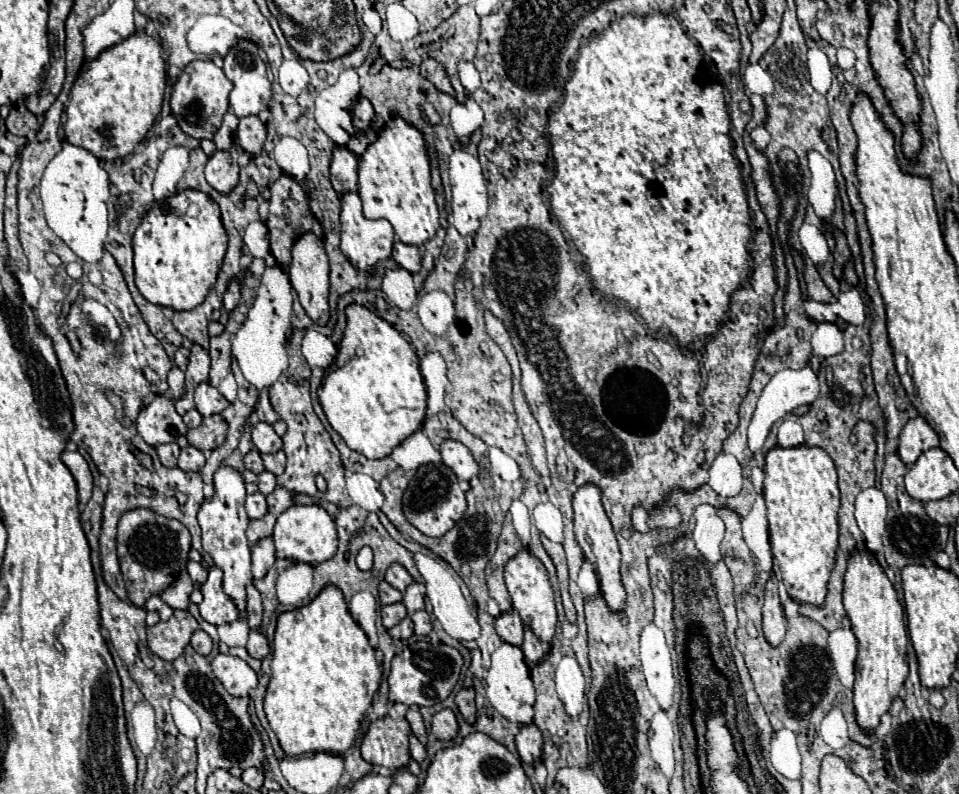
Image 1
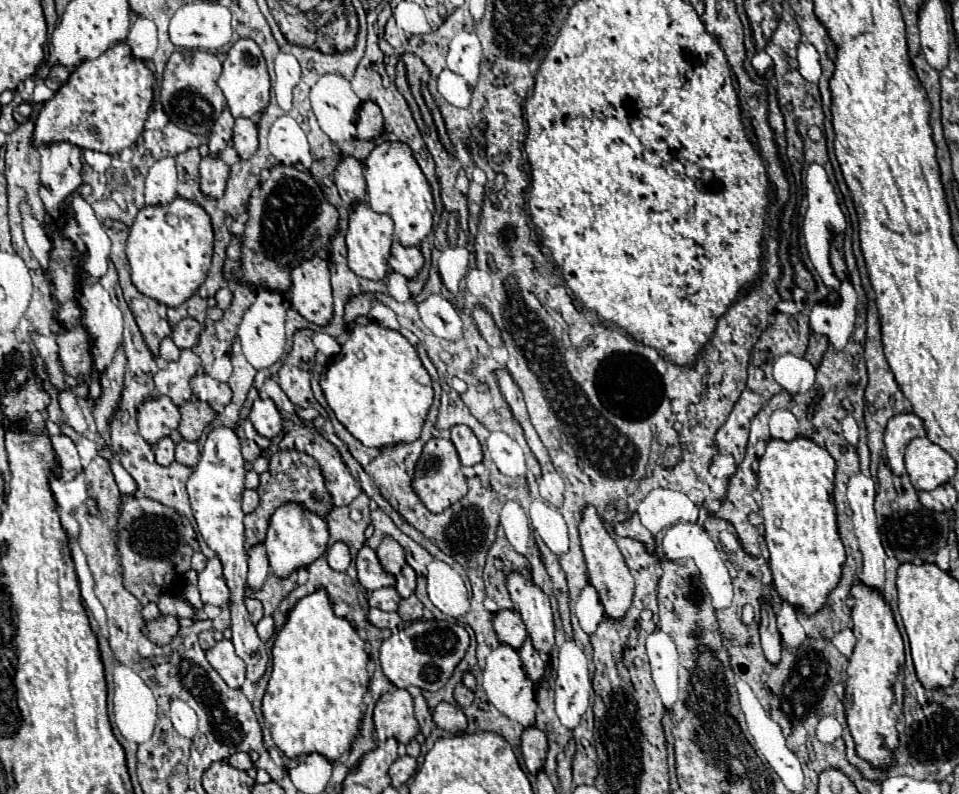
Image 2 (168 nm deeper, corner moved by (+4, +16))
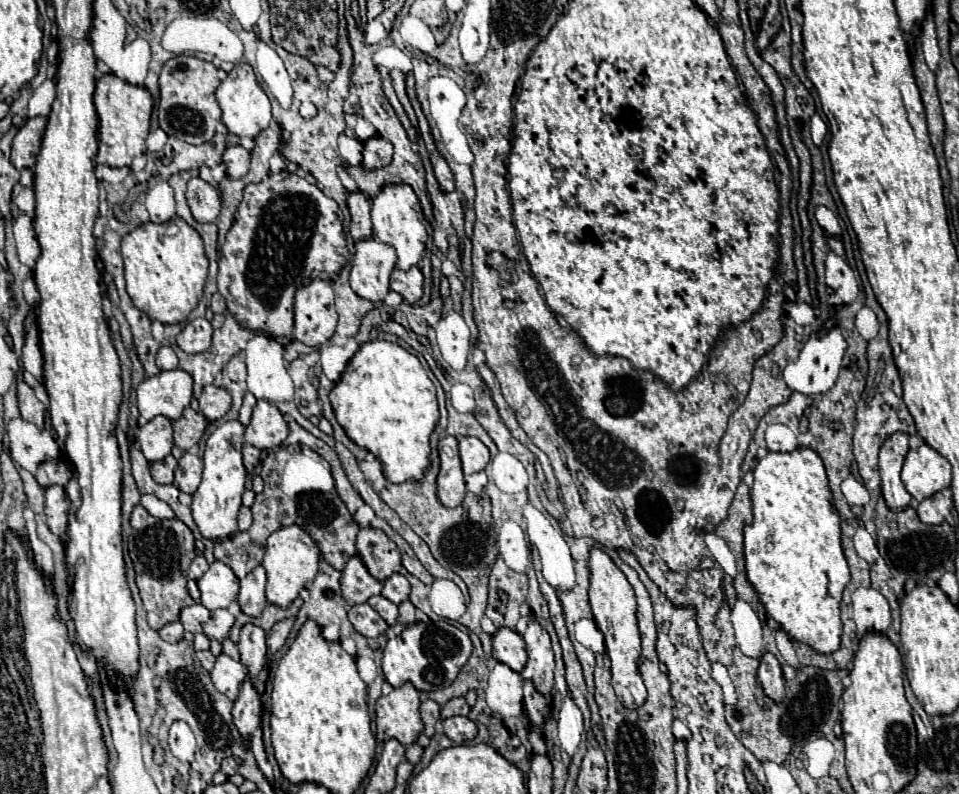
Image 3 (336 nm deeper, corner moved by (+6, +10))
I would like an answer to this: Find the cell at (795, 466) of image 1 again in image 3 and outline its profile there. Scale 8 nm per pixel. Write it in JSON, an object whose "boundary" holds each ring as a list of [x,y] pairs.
{"boundary":[[[812,448],[768,452],[768,456],[758,460],[750,496],[754,520],[744,528],[746,570],[750,584],[766,608],[766,614],[774,618],[792,640],[806,642],[820,654],[836,652],[842,636],[840,598],[844,586],[850,582],[850,572],[840,546],[840,518],[834,508],[822,458],[812,452]]]}

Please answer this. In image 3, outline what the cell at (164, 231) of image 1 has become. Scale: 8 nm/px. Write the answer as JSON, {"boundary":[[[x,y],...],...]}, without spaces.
{"boundary":[[[182,218],[164,224],[144,222],[122,238],[126,290],[138,310],[162,324],[184,322],[196,308],[208,276],[208,258],[202,236]]]}

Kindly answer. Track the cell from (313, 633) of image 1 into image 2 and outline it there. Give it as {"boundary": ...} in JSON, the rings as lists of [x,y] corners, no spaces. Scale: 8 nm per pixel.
{"boundary":[[[318,590],[304,596],[288,614],[286,626],[276,634],[272,648],[272,674],[262,702],[262,712],[270,724],[270,732],[274,732],[274,742],[288,758],[316,752],[330,762],[338,762],[340,756],[352,748],[354,738],[360,734],[362,698],[368,692],[370,682],[366,666],[368,654],[364,640],[344,618],[334,616],[328,594]]]}

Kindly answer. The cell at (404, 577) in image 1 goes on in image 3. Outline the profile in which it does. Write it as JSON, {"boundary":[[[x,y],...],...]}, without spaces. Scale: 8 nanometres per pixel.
{"boundary":[[[364,528],[358,532],[356,540],[358,556],[364,560],[368,572],[376,580],[386,580],[402,568],[398,546],[376,528]]]}

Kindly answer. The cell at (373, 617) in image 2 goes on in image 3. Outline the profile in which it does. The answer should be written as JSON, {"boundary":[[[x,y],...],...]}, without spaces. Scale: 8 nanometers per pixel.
{"boundary":[[[358,604],[350,608],[348,614],[350,622],[354,624],[354,628],[368,638],[376,638],[380,634],[384,634],[390,626],[380,618],[380,614],[376,610],[372,610],[368,604]]]}

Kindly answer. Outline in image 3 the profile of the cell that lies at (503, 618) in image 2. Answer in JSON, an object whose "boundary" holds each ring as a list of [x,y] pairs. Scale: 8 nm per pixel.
{"boundary":[[[502,626],[492,636],[492,656],[498,662],[504,662],[512,670],[520,672],[526,664],[526,644],[522,642],[522,636],[518,632]]]}

